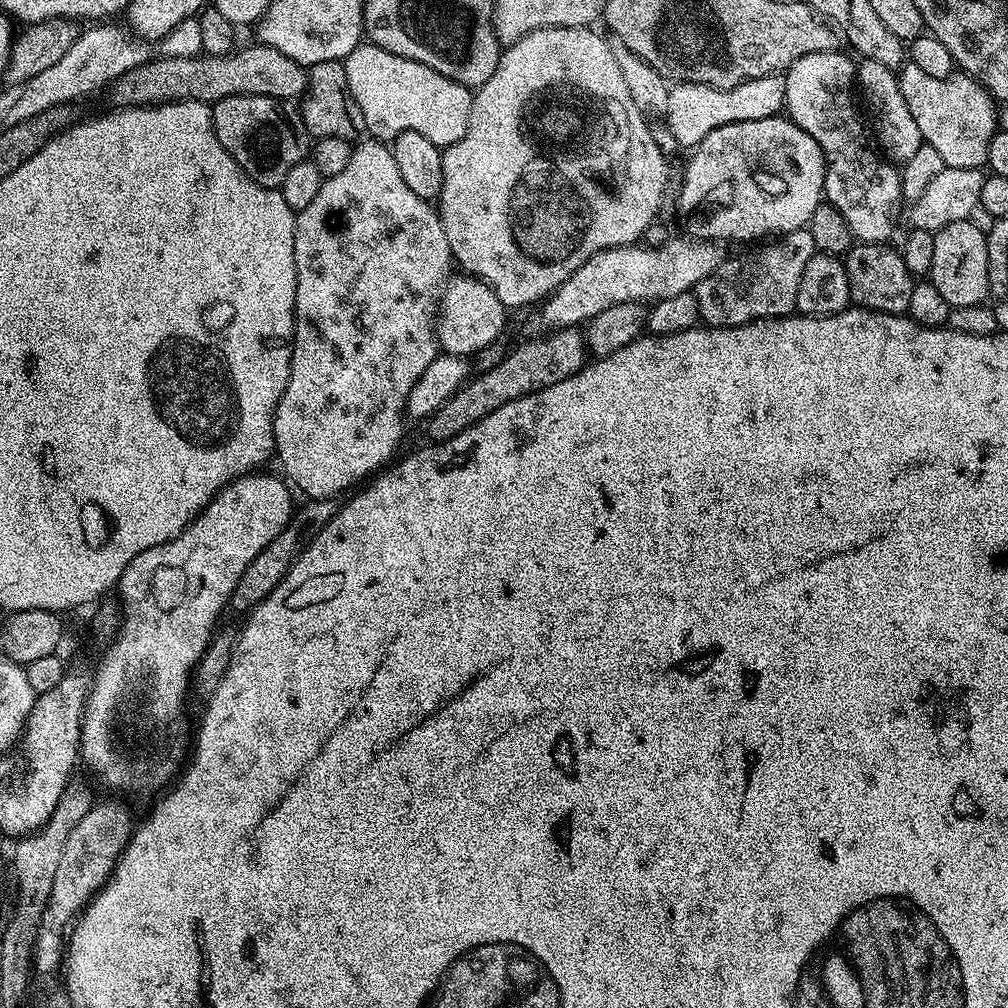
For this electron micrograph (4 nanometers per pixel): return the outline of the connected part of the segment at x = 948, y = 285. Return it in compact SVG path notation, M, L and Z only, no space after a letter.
M971 219L950 222L934 233L934 262L930 282L946 298L949 309L978 306L989 299L988 237Z

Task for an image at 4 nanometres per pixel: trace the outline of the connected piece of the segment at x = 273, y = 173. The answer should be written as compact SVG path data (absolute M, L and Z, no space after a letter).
M231 96L211 105L214 134L236 159L238 166L254 182L265 188L279 186L286 174L309 155L310 137L299 115L287 112L285 105L265 96Z

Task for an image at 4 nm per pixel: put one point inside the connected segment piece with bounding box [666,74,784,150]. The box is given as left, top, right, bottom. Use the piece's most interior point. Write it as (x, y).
(694, 110)

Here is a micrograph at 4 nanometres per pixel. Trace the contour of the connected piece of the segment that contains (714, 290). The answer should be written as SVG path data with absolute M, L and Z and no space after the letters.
M802 227L759 246L761 248L756 248L753 252L744 252L733 260L721 259L720 265L706 278L702 278L702 282L696 284L694 295L698 302L700 320L707 327L737 328L743 324L753 324L755 320L776 320L779 316L790 316L796 312L798 286L802 282L802 274L806 274L810 258L818 252L814 234L810 234L808 227Z

